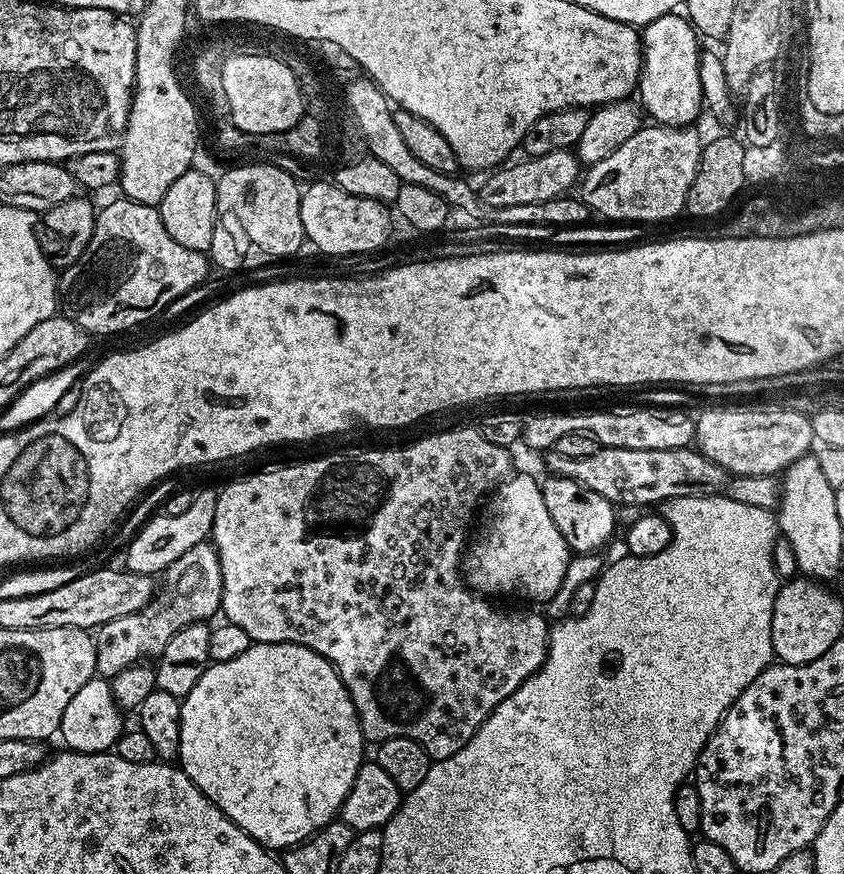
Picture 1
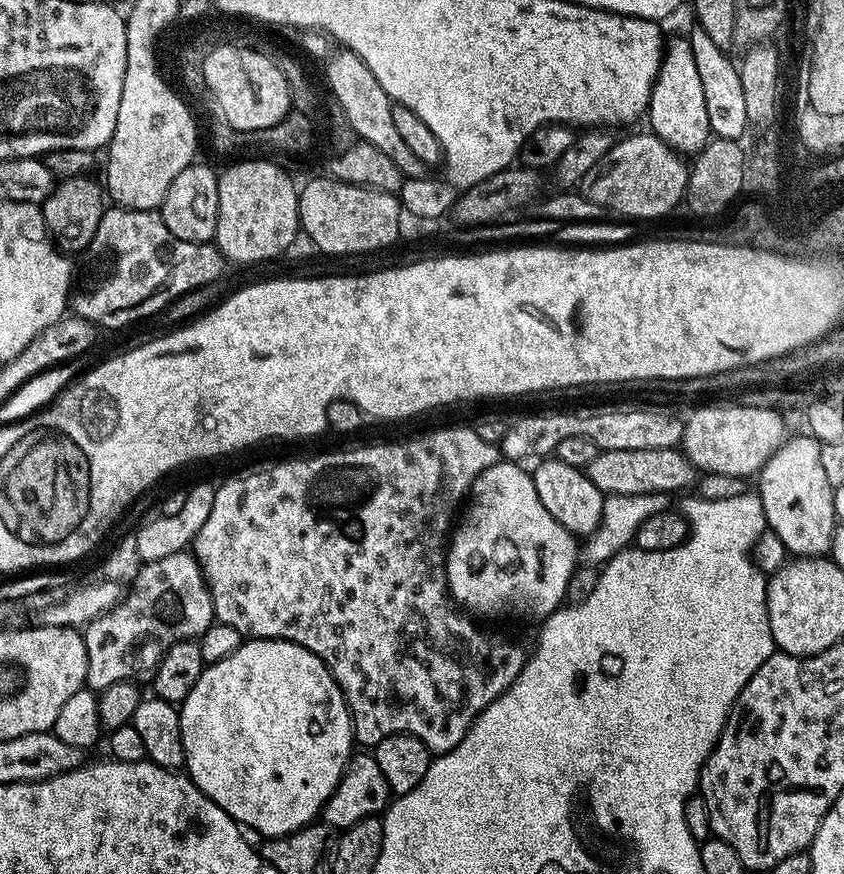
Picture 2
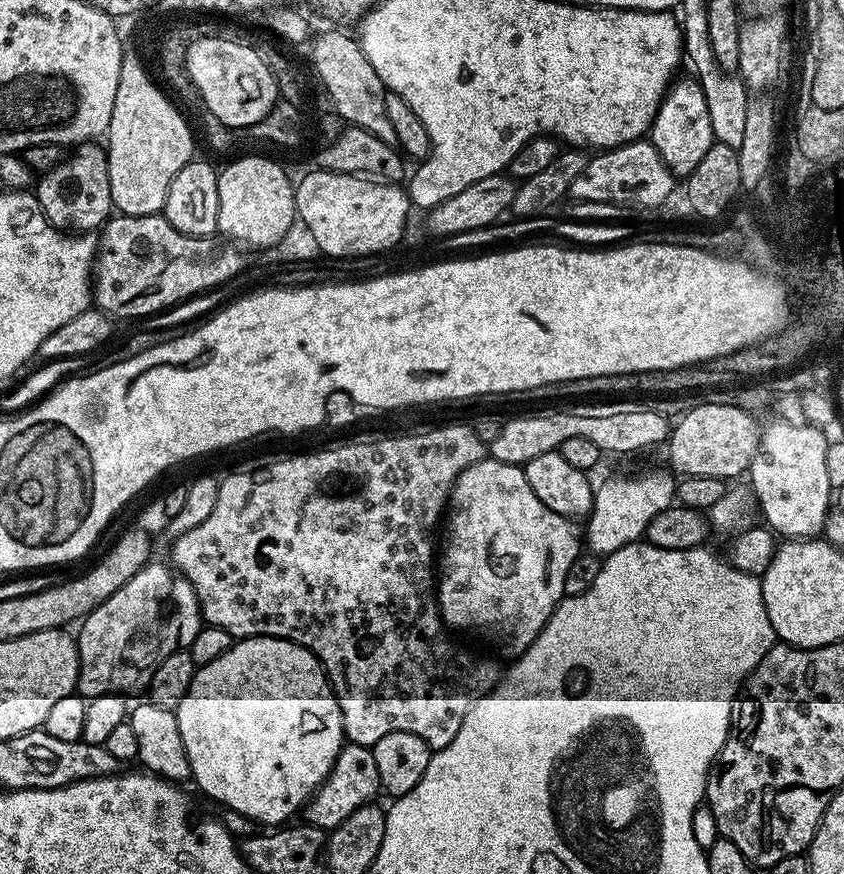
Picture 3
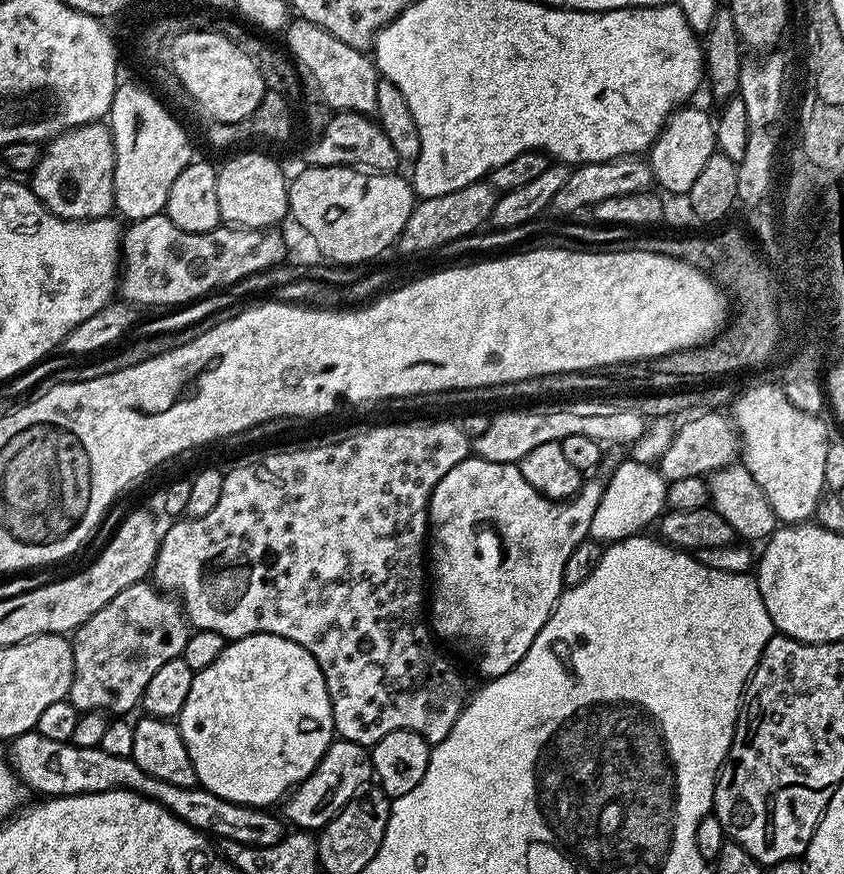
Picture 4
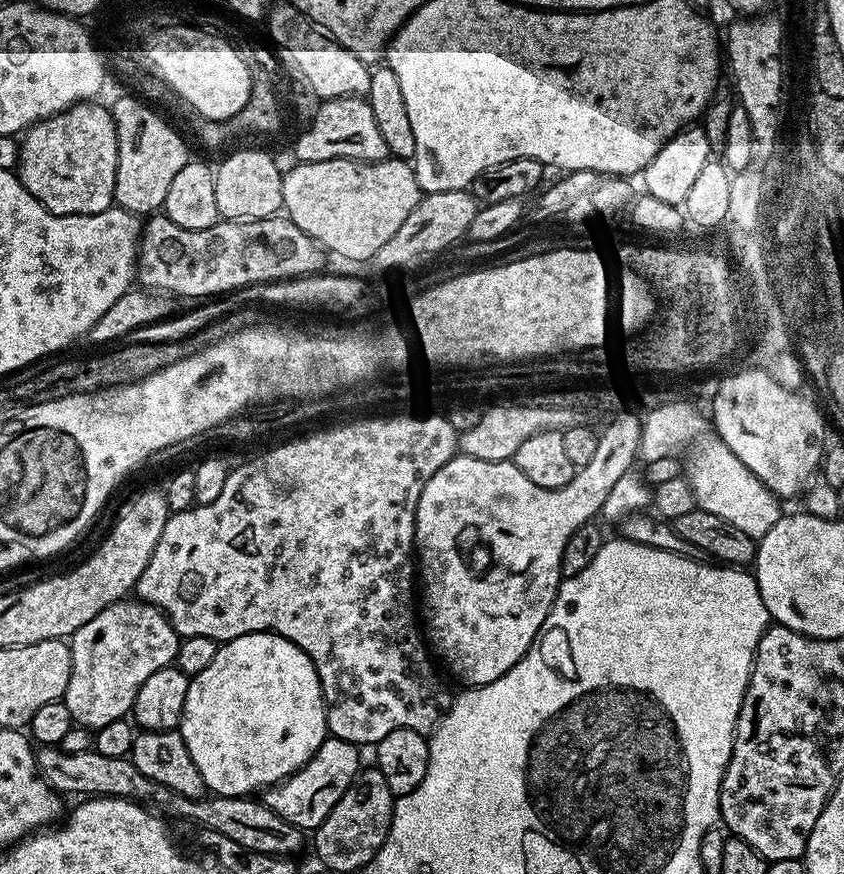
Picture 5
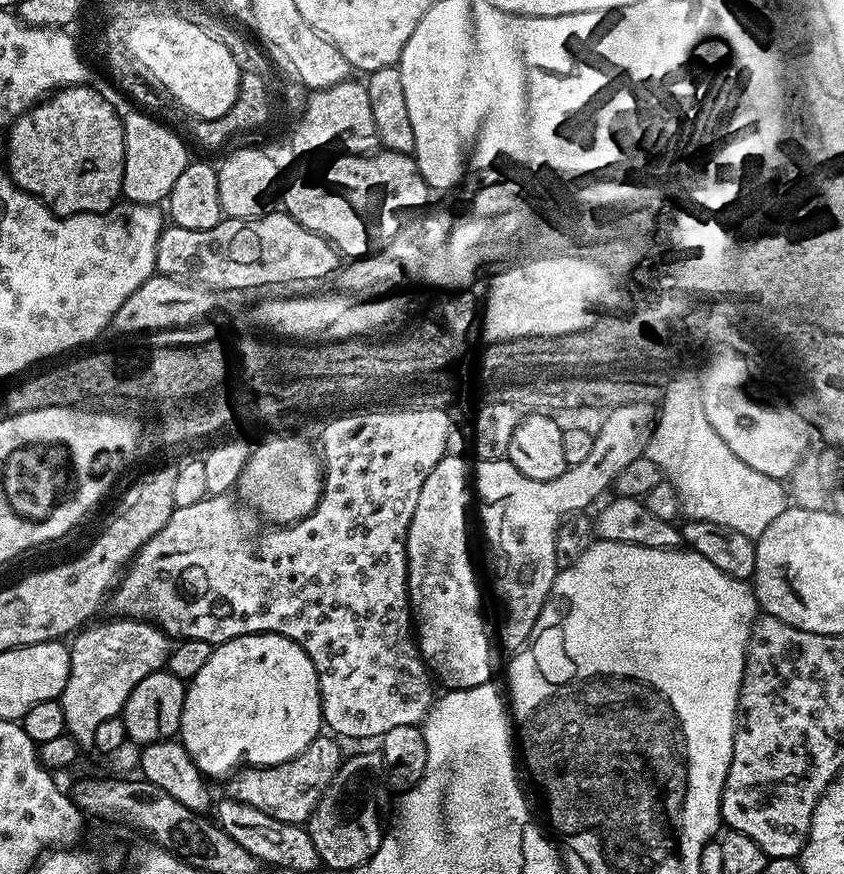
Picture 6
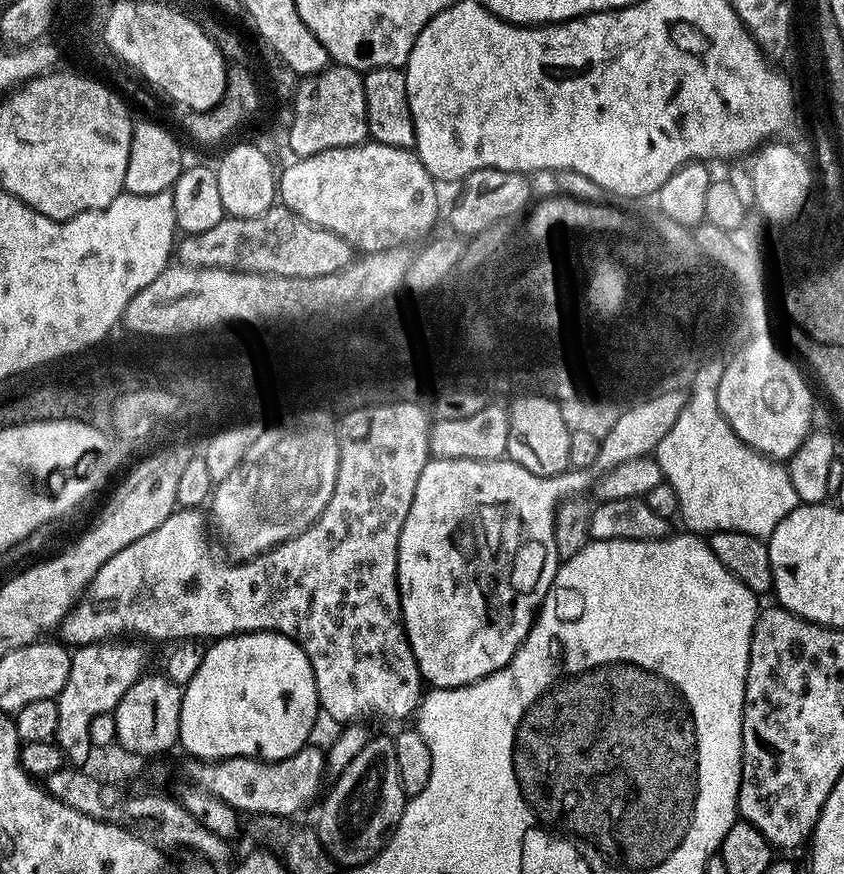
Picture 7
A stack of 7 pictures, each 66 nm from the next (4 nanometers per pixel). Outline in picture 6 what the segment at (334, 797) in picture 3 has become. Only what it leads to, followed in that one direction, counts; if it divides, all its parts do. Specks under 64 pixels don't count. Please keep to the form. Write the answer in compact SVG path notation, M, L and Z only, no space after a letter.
M321 734L290 762L275 764L270 768L245 766L227 781L227 795L233 800L254 806L254 810L262 810L262 814L270 814L270 818L278 818L278 822L307 825L321 804L325 803L327 796L324 795L331 790L332 783L333 788L337 783L336 775L344 760L339 743L339 739Z

